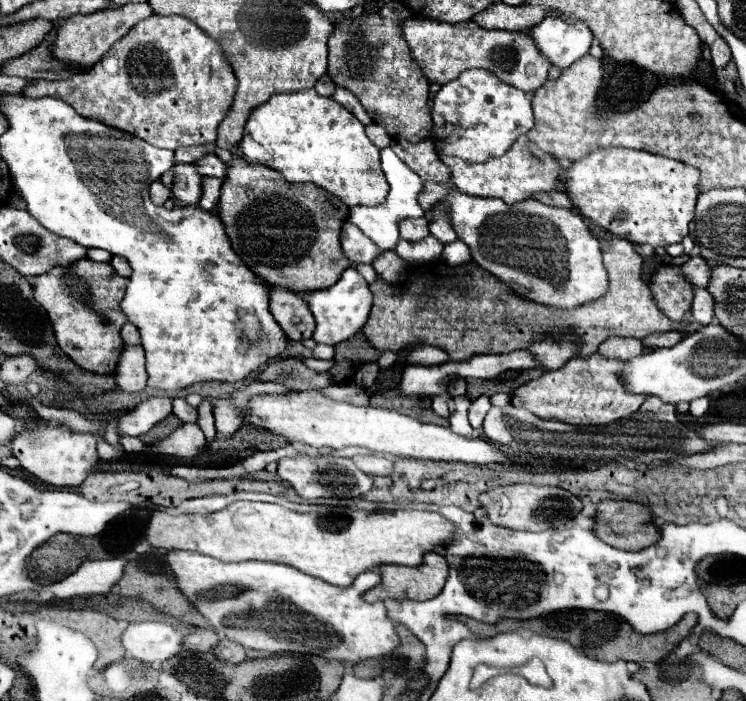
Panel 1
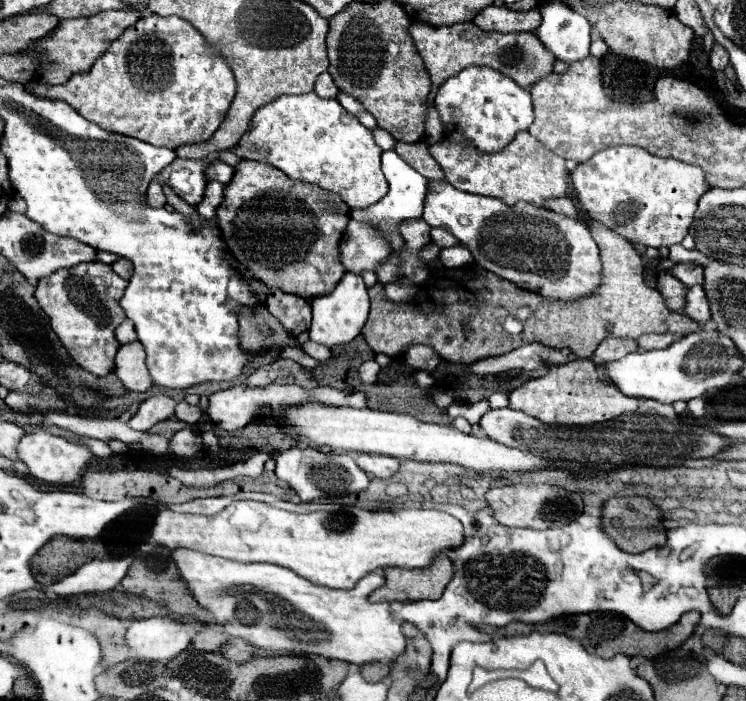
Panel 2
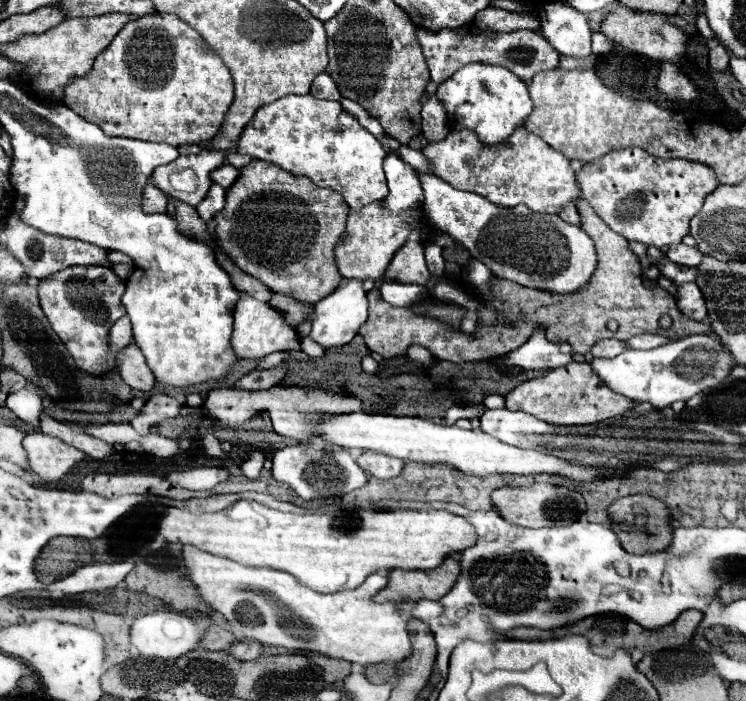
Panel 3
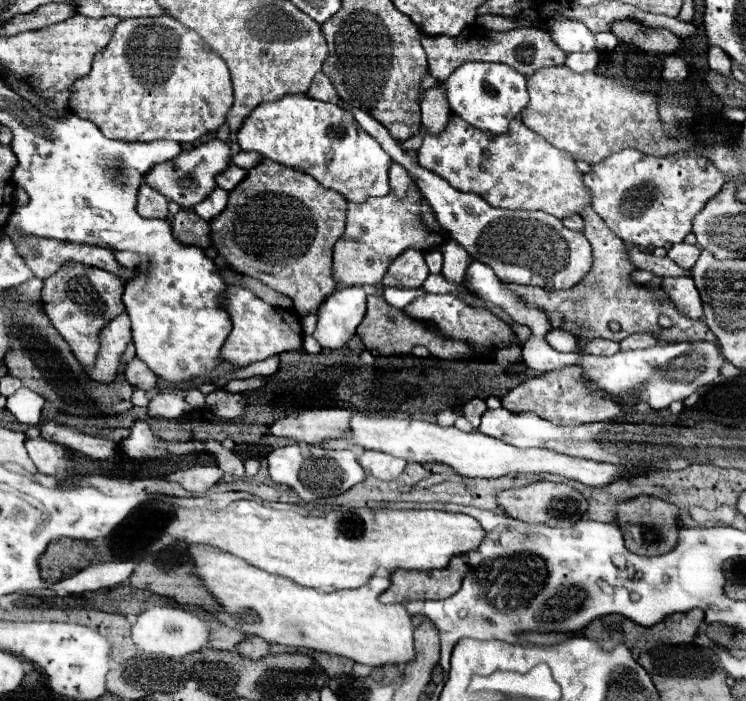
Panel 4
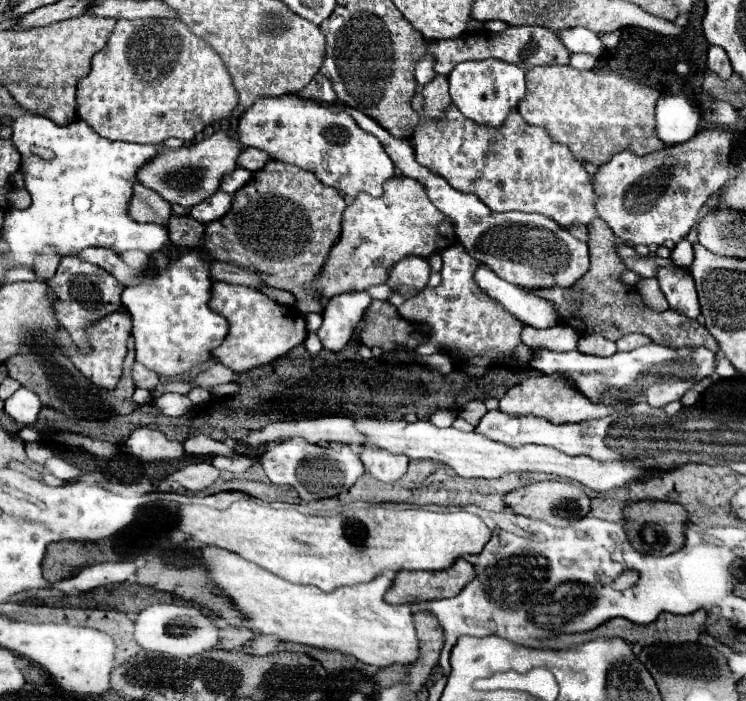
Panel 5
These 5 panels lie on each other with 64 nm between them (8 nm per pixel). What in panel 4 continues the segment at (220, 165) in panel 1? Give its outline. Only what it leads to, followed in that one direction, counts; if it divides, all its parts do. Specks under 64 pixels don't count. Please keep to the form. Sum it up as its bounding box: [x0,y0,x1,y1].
[216,164,246,192]

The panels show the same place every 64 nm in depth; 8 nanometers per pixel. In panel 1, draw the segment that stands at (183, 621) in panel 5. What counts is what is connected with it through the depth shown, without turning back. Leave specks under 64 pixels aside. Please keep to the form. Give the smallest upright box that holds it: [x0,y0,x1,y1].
[122,620,182,664]

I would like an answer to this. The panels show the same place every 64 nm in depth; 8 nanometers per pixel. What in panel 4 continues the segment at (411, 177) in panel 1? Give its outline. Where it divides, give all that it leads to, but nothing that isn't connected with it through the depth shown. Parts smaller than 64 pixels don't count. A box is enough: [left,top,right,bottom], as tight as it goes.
[390,162,414,198]

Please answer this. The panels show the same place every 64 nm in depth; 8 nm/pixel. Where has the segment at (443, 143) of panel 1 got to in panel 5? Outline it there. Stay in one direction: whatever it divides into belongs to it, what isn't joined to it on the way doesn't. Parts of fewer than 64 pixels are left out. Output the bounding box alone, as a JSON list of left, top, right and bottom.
[448,60,524,126]

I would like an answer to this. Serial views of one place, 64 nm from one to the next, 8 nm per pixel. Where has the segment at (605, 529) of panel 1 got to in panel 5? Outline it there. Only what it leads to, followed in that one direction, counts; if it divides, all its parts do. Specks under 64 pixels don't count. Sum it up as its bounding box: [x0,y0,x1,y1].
[624,500,688,556]

